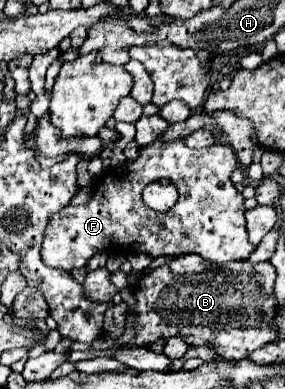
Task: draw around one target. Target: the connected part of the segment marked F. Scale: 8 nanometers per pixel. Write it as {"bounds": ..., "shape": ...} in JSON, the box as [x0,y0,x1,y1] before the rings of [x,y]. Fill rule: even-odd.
{"bounds":[41,139,255,271],"shape":[[[185,139],[155,141],[151,145],[145,145],[139,149],[137,159],[125,161],[121,167],[117,167],[117,171],[111,177],[95,183],[97,191],[93,193],[89,203],[83,203],[77,207],[67,205],[49,221],[43,249],[41,249],[43,263],[55,269],[73,271],[83,267],[87,259],[91,259],[95,253],[119,251],[119,249],[141,251],[141,253],[147,253],[149,257],[177,257],[181,253],[195,253],[213,265],[247,259],[255,247],[249,245],[247,241],[243,195],[235,189],[231,181],[231,173],[235,169],[237,169],[237,157],[229,145],[215,143],[209,149],[195,149],[195,151],[185,145]],[[163,177],[171,179],[179,189],[179,201],[167,213],[159,213],[145,207],[141,199],[143,187]]]}

